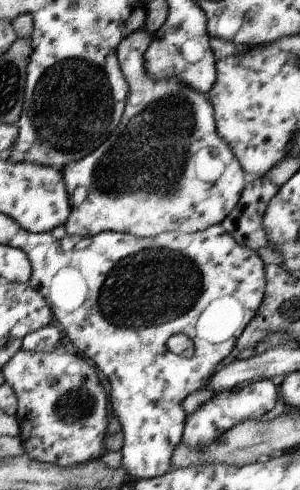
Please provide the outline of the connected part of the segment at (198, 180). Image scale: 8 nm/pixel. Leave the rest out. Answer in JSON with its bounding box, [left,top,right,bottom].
[60,29,249,238]

